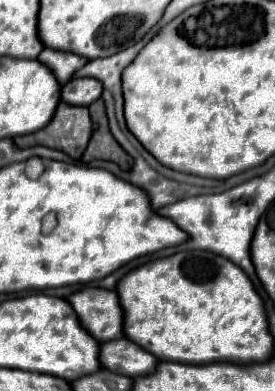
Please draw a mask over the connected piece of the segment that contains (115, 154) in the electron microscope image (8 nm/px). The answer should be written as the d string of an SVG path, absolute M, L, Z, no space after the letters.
M95 100L93 104L89 104L89 112L91 112L91 120L93 120L93 136L89 140L89 146L83 154L83 162L89 160L109 160L119 164L123 170L133 166L133 158L115 142L115 138L109 132L109 124L107 124L107 116L105 116L105 106L103 100Z

